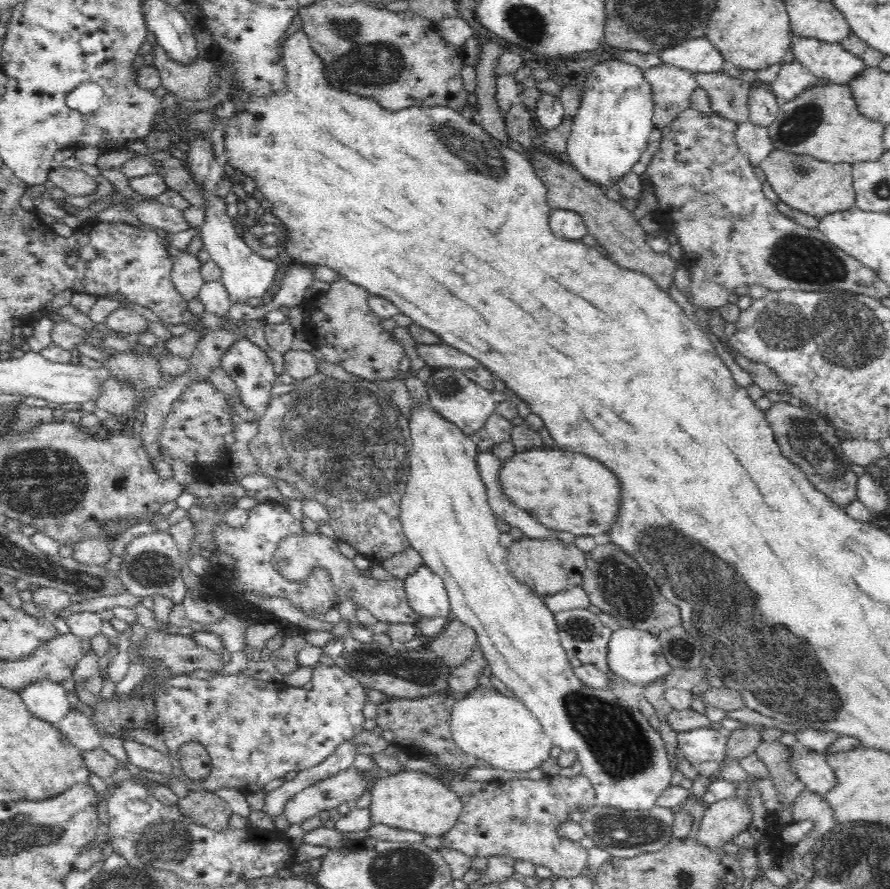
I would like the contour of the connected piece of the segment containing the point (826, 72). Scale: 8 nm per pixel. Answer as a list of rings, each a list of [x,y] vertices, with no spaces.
[[[794,35],[791,38],[791,48],[798,63],[806,66],[818,79],[829,80],[831,84],[848,85],[867,66],[860,57],[844,50],[839,43]]]

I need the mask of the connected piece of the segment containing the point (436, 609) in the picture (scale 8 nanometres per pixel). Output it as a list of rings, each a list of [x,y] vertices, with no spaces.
[[[422,564],[405,578],[407,601],[418,616],[452,618],[443,580]]]

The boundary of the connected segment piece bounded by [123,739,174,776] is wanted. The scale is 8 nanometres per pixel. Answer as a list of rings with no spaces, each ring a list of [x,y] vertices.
[[[127,739],[123,741],[124,749],[129,757],[129,762],[140,770],[145,768],[147,771],[168,776],[174,772],[170,757],[162,754],[158,750],[146,746],[137,741]]]

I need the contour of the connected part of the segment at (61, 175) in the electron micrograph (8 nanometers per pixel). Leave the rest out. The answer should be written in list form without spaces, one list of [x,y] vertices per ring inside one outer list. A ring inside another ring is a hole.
[[[55,165],[49,172],[49,180],[70,196],[88,196],[88,194],[94,194],[94,190],[98,188],[94,177],[82,171],[81,168],[76,170]]]

